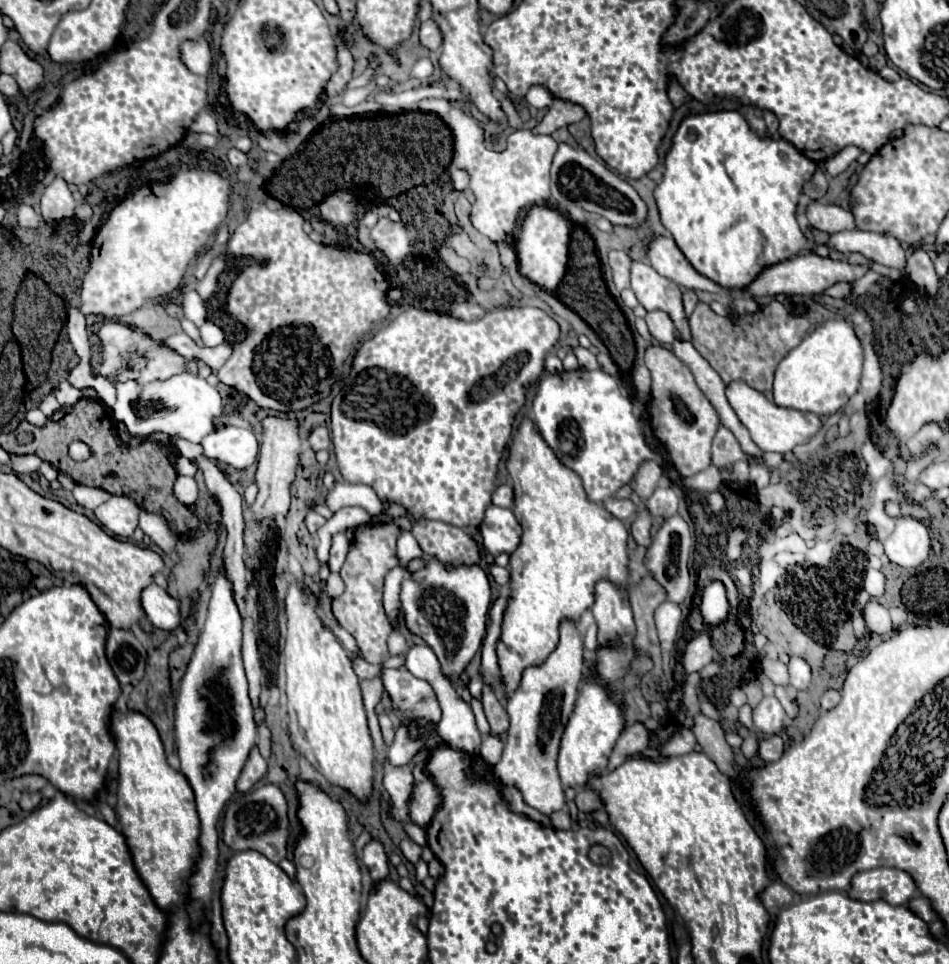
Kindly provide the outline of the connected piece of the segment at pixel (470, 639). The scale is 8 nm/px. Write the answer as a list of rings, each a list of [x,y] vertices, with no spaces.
[[[425,554],[423,568],[411,572],[403,580],[399,602],[407,630],[421,636],[425,644],[435,650],[443,672],[457,682],[485,638],[487,614],[491,608],[491,586],[485,570],[479,564],[451,566]]]

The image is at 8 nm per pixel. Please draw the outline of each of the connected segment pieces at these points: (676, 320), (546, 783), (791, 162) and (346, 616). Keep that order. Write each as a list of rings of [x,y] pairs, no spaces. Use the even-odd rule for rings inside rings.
[[[633,262],[631,266],[631,288],[637,294],[639,304],[647,310],[663,310],[669,314],[669,318],[675,324],[675,332],[679,340],[691,342],[691,328],[689,318],[683,308],[683,296],[681,286],[673,280],[661,276],[645,262]]]
[[[565,618],[559,624],[557,648],[543,664],[525,668],[519,688],[507,700],[507,714],[511,726],[507,732],[501,762],[493,766],[493,772],[501,780],[501,784],[515,786],[523,794],[525,802],[541,814],[551,814],[565,806],[563,784],[557,774],[557,752],[567,718],[573,712],[575,698],[579,694],[583,668],[583,636],[577,624]]]
[[[737,110],[689,114],[681,120],[665,156],[665,172],[655,188],[655,200],[663,226],[673,234],[693,268],[729,290],[741,290],[761,268],[787,260],[805,248],[807,240],[797,226],[795,208],[805,182],[813,178],[815,170],[817,164],[793,144],[759,136]]]
[[[365,524],[355,530],[353,544],[349,548],[347,560],[341,570],[345,580],[345,592],[339,598],[335,598],[331,606],[339,624],[349,634],[355,636],[363,658],[371,664],[383,664],[389,654],[387,638],[391,634],[391,622],[387,620],[387,614],[383,610],[383,580],[385,574],[397,564],[397,554],[395,554],[397,536],[399,536],[397,524],[383,524],[383,526]]]

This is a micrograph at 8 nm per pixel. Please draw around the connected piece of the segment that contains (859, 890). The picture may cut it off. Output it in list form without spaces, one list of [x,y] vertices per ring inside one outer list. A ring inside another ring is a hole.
[[[879,868],[879,870],[859,872],[851,884],[853,884],[849,892],[851,898],[863,900],[863,902],[883,900],[891,906],[903,906],[909,902],[911,896],[919,892],[913,876],[897,868]]]

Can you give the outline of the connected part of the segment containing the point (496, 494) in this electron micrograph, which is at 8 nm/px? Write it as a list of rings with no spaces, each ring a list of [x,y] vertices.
[[[501,484],[493,490],[493,504],[501,508],[511,508],[511,498],[513,498],[513,490],[509,484]]]

